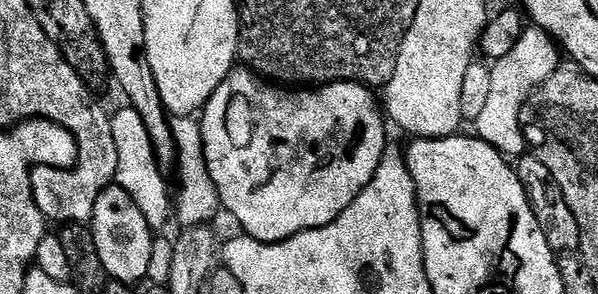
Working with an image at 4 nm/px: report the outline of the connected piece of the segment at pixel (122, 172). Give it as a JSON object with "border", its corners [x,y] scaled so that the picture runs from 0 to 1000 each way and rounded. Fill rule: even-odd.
{"border":[[[202,364],[202,378],[189,374],[184,391],[191,497],[197,503],[197,575],[191,622],[217,656],[224,697],[231,697],[231,714],[237,721],[237,738],[244,738],[244,765],[251,765],[256,789],[268,793],[288,745],[288,677],[281,667],[281,622],[274,612],[279,605],[276,585],[261,558],[261,524],[237,398],[231,398],[222,364]]]}

